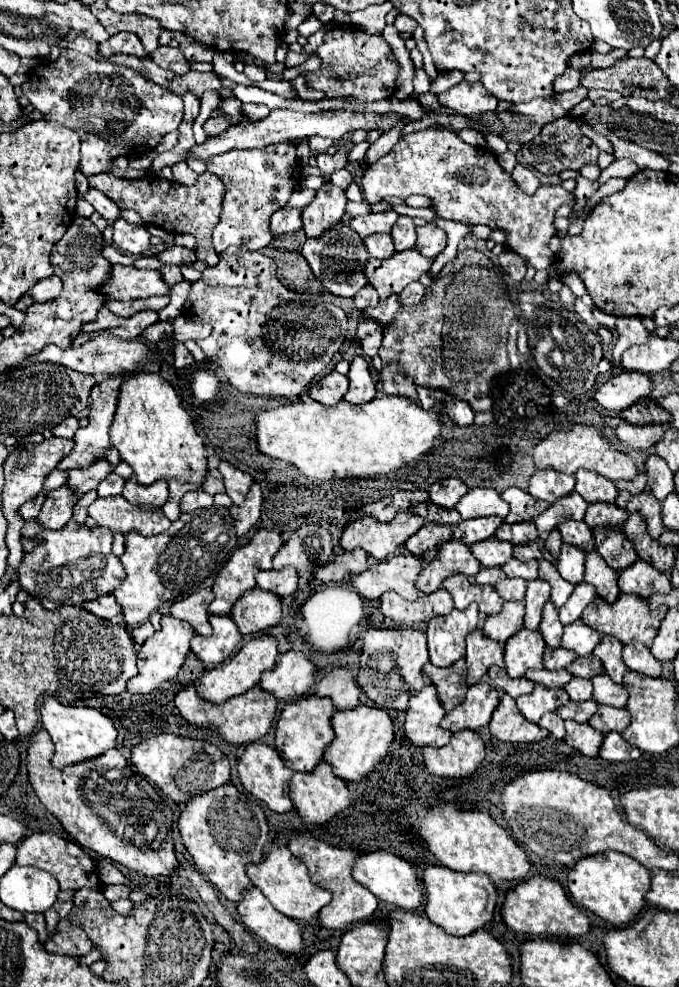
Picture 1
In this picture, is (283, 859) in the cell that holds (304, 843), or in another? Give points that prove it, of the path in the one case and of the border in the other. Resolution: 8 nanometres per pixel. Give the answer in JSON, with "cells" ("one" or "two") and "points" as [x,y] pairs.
{"cells":"two","points":[[287,847],[294,856],[303,861],[303,864],[307,867],[309,878],[317,886],[331,891],[332,900],[319,912],[318,919]]}

